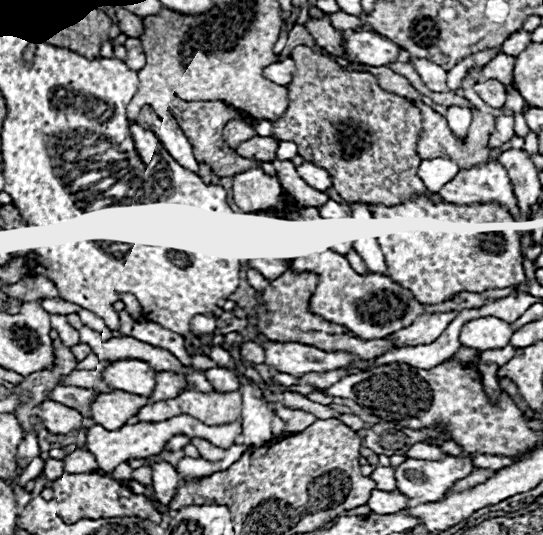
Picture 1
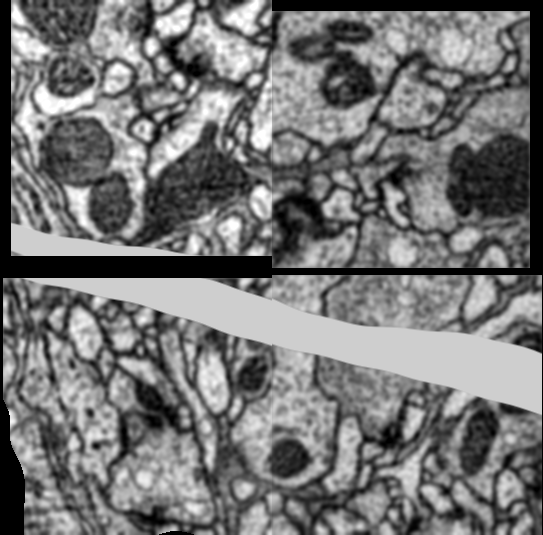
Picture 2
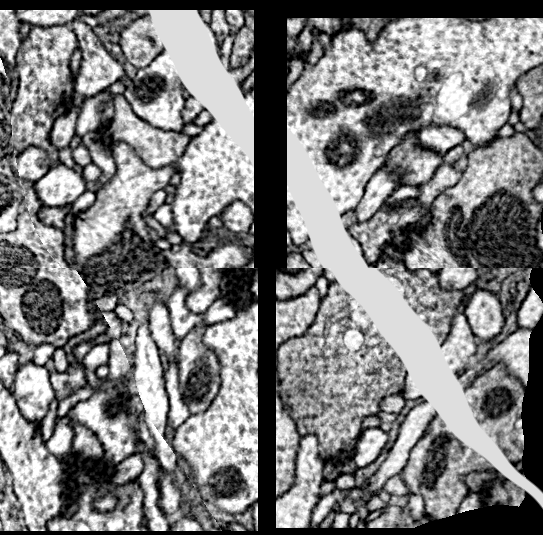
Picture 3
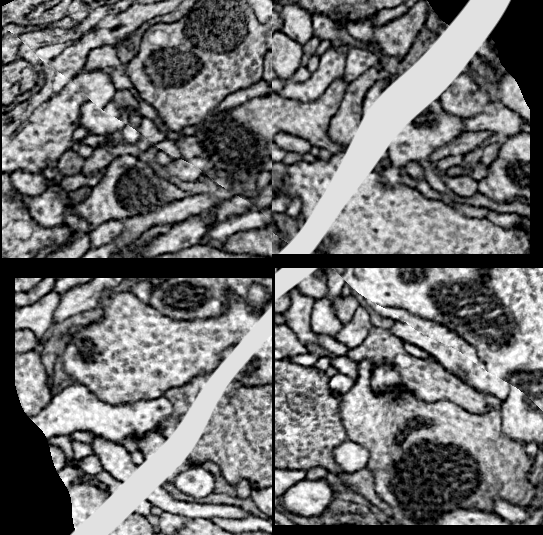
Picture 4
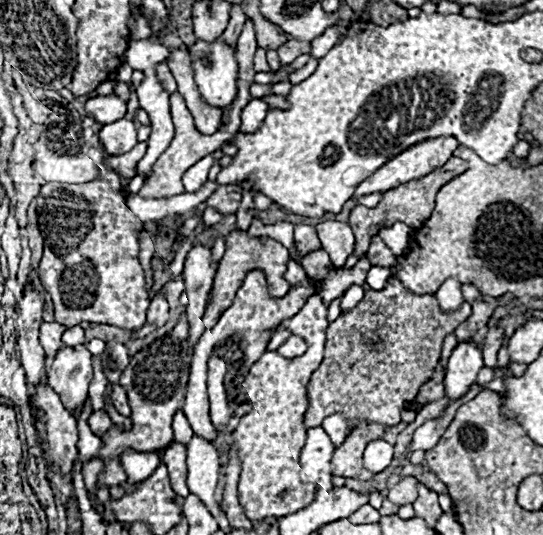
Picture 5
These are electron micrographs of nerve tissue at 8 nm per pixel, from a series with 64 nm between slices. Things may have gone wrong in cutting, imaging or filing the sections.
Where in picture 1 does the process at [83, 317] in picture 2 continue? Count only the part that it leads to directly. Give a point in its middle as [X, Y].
[427, 481]

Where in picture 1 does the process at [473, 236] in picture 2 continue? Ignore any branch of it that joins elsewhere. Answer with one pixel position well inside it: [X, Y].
[281, 71]

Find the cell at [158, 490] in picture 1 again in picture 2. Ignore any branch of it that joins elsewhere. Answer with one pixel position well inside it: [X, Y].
[118, 77]

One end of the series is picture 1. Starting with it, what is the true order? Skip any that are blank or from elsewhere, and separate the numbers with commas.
1, 5, 4, 3, 2

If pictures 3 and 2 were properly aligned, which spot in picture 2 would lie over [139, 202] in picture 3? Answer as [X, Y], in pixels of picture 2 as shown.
[222, 115]

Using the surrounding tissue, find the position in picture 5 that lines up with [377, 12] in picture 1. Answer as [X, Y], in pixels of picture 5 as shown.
[495, 394]

